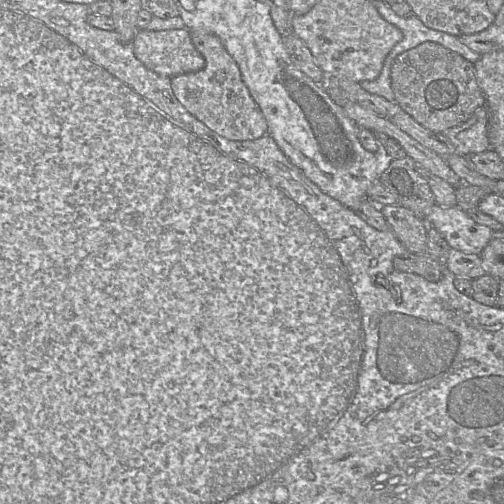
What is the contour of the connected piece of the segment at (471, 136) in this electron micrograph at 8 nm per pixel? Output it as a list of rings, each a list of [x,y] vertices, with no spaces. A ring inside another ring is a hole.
[[[486,106],[477,108],[464,123],[443,132],[460,156],[470,156],[490,149],[488,112]]]

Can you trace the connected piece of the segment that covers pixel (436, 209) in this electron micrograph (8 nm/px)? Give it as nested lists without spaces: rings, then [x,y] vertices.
[[[434,204],[426,215],[426,222],[442,235],[450,248],[468,254],[480,256],[496,235],[491,228],[476,223],[457,206]]]

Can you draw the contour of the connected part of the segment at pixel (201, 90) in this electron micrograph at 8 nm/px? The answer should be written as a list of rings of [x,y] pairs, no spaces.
[[[189,30],[193,45],[205,59],[205,66],[196,72],[171,78],[171,87],[178,101],[198,120],[219,136],[233,141],[255,140],[268,134],[267,120],[245,85],[239,66],[221,40],[206,30]]]

